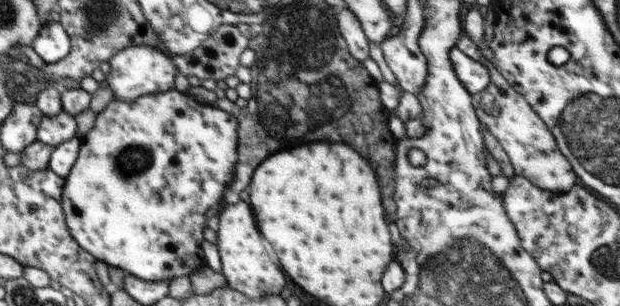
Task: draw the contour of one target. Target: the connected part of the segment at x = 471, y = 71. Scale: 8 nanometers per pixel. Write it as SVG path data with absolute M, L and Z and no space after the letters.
M456 46L450 50L450 59L454 64L455 76L459 78L469 94L483 92L489 86L489 71L481 60L473 60L470 56L463 54Z

